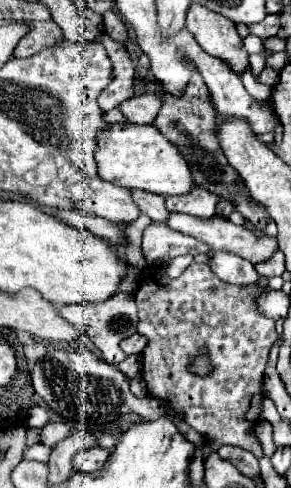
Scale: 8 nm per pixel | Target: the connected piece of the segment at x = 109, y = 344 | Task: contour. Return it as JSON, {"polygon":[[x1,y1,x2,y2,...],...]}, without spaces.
{"polygon":[[114,294,110,296,106,302,102,304,70,304,70,306,62,306,58,310,58,314,68,320,70,324,74,324,76,330,80,330,82,334,86,334,94,346,102,352,102,358,110,364,120,364,126,354,120,350,120,340,132,336,136,332,136,326,138,326,138,308,136,308,136,302,132,298,132,294]]}

